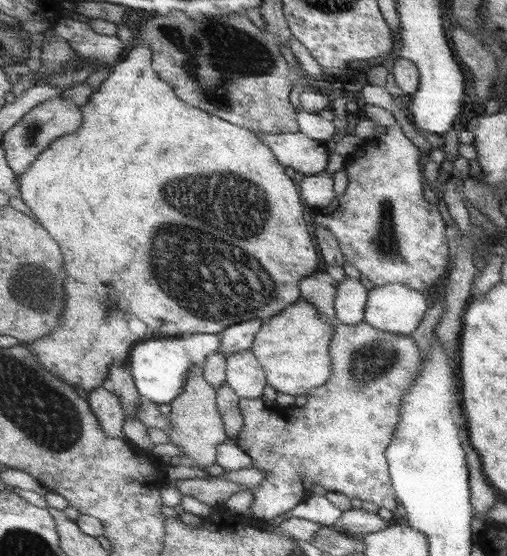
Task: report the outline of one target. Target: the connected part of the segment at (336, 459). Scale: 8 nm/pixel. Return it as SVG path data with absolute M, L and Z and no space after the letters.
M361 321L354 325L335 322L329 353L333 370L329 378L331 382L327 380L322 386L312 389L305 407L269 408L259 398L240 400L244 428L237 443L253 458L254 467L261 468L266 474L266 479L253 489L254 503L249 515L254 521L267 523L267 520L293 510L311 493L313 483L319 484L326 492L373 502L392 512L397 508L385 451L399 423L401 399L420 374L419 350L411 342L411 336L379 330Z

